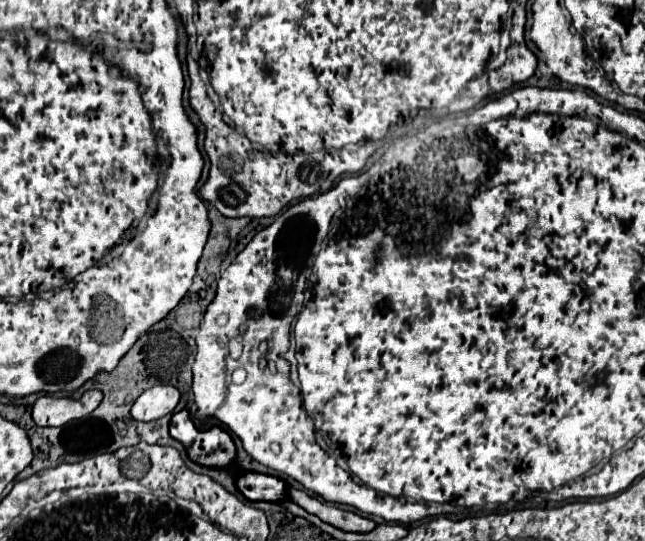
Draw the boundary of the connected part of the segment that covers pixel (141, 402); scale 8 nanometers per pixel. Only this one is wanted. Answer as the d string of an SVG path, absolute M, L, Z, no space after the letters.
M155 385L139 395L131 409L135 421L155 421L171 413L179 403L181 393L173 385Z

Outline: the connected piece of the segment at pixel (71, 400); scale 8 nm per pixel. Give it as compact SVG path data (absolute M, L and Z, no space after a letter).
M89 389L81 397L43 395L33 405L33 421L39 427L59 427L73 419L89 415L103 399L99 389Z

